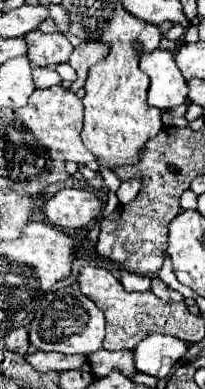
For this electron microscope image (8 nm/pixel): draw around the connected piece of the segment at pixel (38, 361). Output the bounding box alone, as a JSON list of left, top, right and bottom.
[27,351,89,373]

